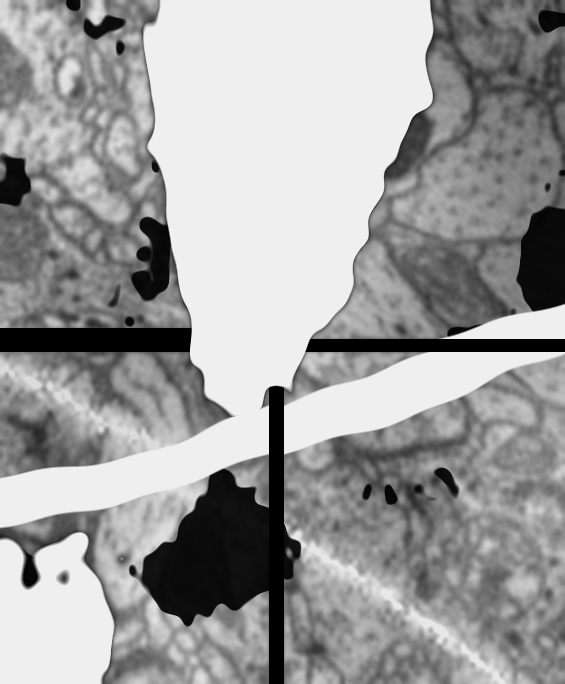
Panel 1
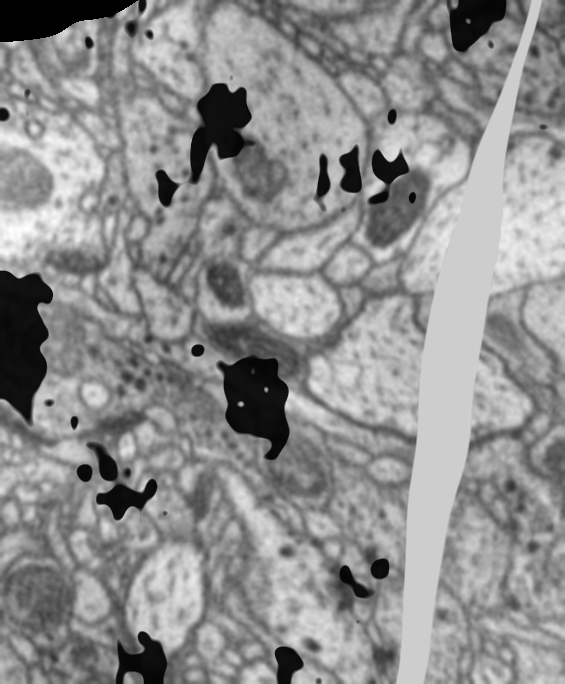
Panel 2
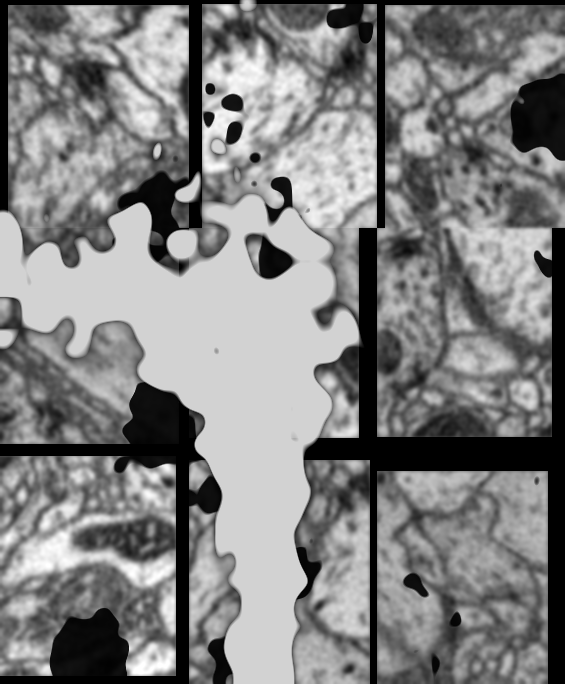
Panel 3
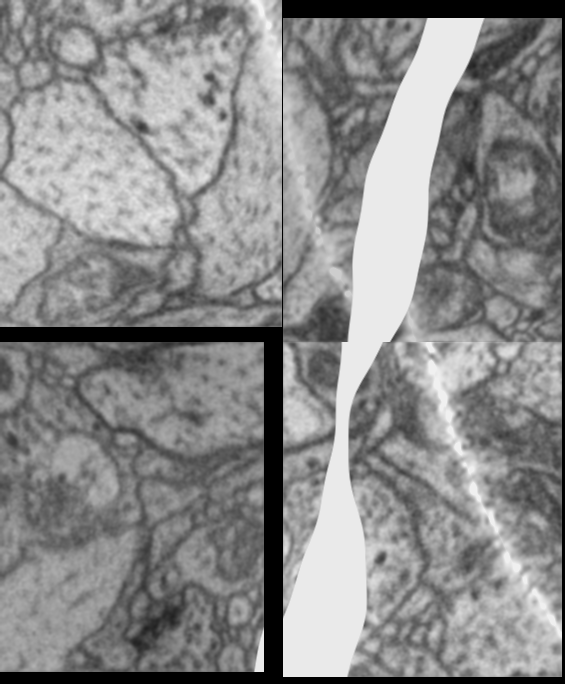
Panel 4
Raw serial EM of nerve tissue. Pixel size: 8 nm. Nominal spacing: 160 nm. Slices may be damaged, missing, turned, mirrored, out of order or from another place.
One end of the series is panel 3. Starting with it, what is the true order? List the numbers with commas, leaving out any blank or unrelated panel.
3, 4, 1, 2

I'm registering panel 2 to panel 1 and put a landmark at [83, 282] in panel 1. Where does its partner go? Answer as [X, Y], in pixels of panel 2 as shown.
[132, 377]

